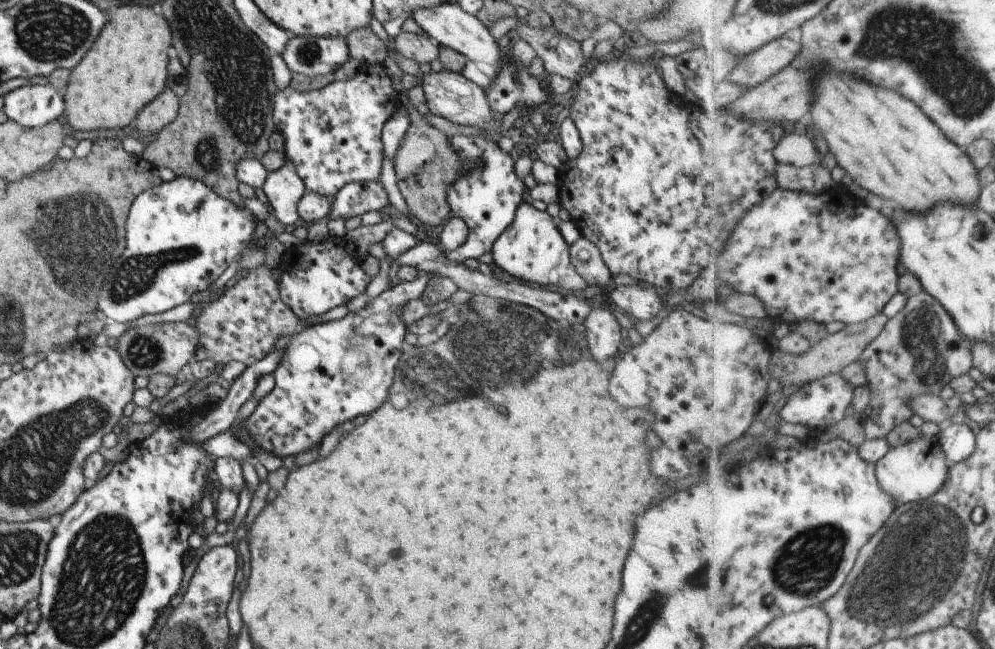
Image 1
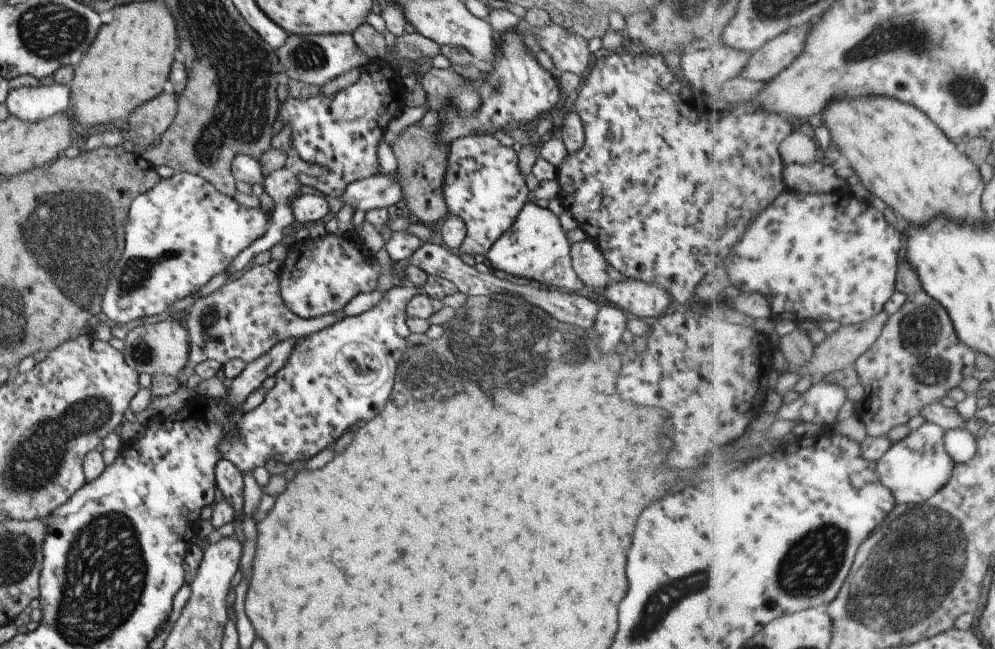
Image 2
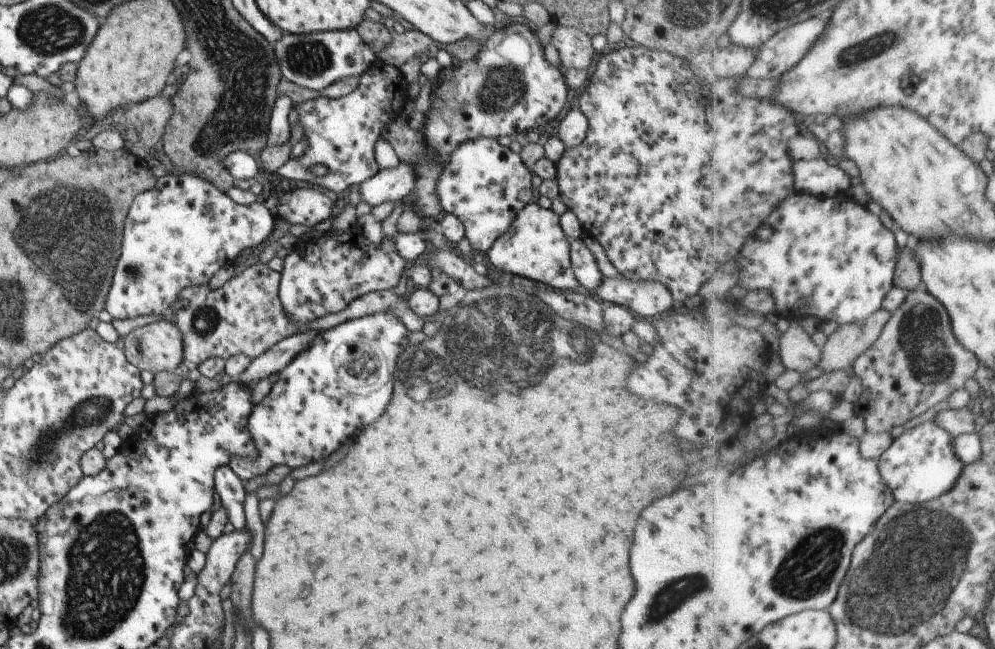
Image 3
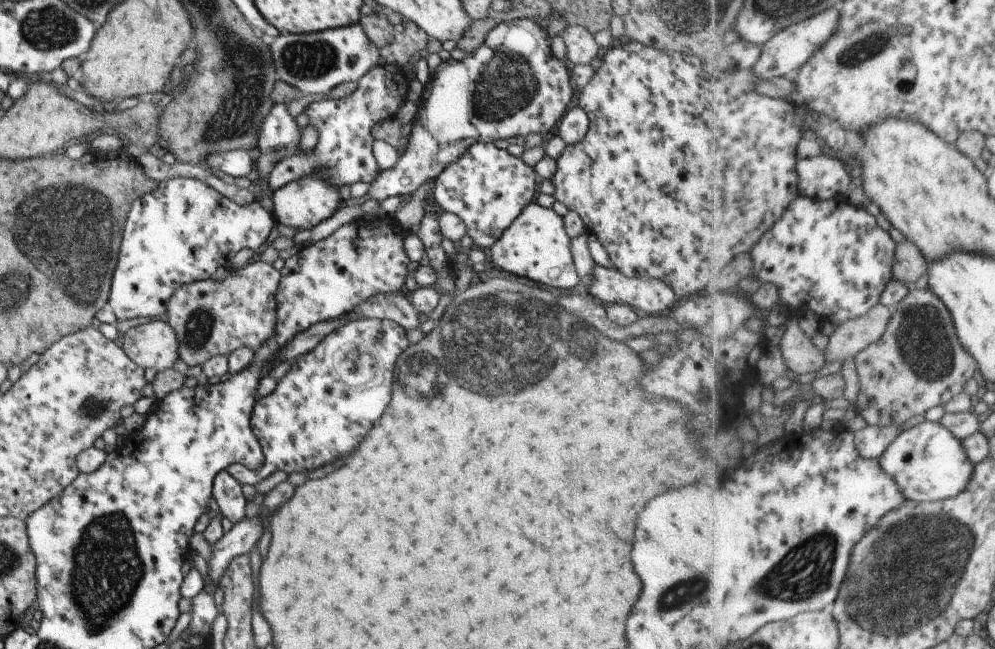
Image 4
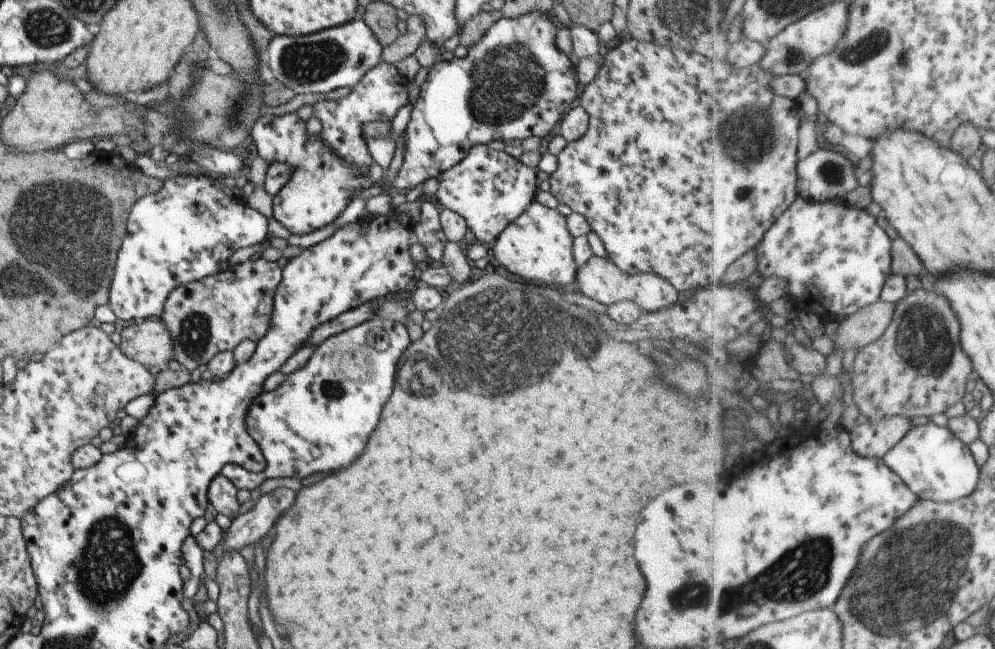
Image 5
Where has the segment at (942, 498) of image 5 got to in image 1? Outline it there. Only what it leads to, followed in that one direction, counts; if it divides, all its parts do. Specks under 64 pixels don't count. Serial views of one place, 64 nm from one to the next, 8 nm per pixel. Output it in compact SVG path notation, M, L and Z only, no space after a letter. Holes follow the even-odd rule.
M922 422L920 436L913 441L893 447L876 463L877 476L881 486L897 504L909 504L930 499L948 481L950 463L939 442L941 427L934 422Z

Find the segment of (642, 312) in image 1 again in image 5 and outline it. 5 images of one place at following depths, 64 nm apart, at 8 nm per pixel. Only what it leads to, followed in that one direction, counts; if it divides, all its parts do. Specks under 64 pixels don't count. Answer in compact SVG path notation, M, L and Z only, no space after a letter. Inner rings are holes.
M589 256L589 260L575 270L575 281L579 292L583 296L609 306L619 301L629 300L633 304L637 304L641 312L653 313L669 306L672 306L680 295L670 286L665 280L659 276L649 272L648 274L625 274L623 270L619 270L613 262L609 261L606 257Z

